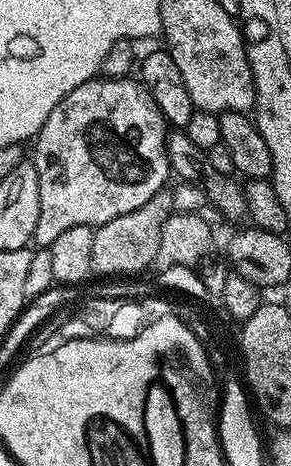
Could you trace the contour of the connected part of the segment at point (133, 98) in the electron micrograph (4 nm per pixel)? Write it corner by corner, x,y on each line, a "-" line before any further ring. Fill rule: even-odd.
130,77
90,79
72,89
72,93
48,113
48,121
38,130
32,143
32,162
40,183
40,217
36,217
33,237
39,248
50,248
60,233
76,229
76,225
96,228
112,221
112,217
132,213
132,209
140,209
144,201
167,186
166,178
172,175
166,156
168,124
141,82
132,80

